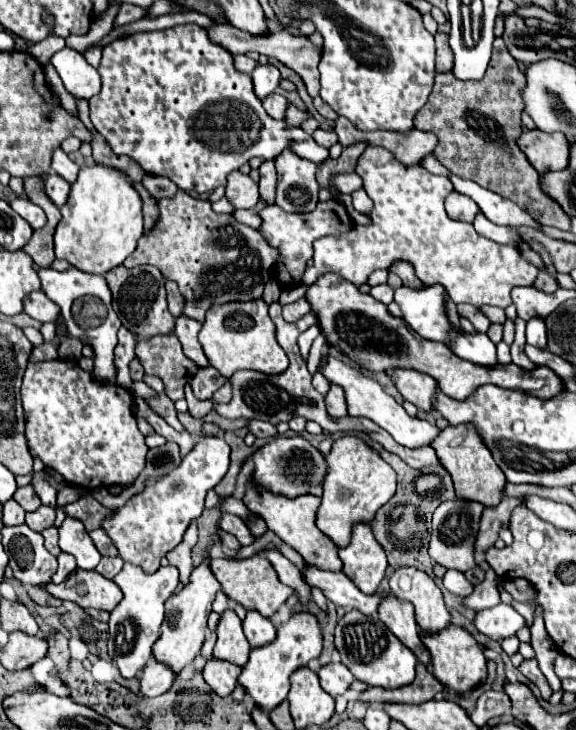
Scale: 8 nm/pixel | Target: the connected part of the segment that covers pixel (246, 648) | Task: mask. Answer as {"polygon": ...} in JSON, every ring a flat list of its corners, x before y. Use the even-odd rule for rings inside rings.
{"polygon":[[227,610,217,626,217,644,213,656,219,660,227,660,237,666,245,666,249,660,251,646,247,644,247,638,243,636,241,620,233,610]]}

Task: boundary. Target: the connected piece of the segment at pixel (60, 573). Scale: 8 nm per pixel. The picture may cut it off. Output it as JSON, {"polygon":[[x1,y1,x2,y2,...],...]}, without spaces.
{"polygon":[[61,552,59,556,57,556,57,560,59,560,59,568,57,568,57,572,53,574,53,584,61,584,63,580,67,580,67,576,75,570,75,558,71,558,69,554,65,554,65,552]]}

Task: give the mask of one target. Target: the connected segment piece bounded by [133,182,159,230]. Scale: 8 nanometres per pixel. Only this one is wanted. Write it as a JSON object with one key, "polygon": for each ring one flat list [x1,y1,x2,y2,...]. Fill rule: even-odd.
{"polygon":[[133,182,133,188,139,192,139,196,141,196,141,200,143,200,145,230,149,230,149,228,153,228,153,224,155,224,155,220,157,220,157,214,159,214,159,210,157,210,157,200,143,188,141,182]]}

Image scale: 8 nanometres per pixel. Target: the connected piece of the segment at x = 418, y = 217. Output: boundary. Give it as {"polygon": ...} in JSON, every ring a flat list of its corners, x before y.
{"polygon":[[367,146,357,160,355,172,363,180,363,190,373,200,369,226,353,226,343,236,327,236,315,242,315,256,303,274,303,284,313,284,317,276,335,272,361,286,377,270,389,270,393,262,409,262,423,284,443,284,453,302,467,302,477,308,489,304,507,308,513,286,531,286,539,274,517,246,501,246,479,236,473,224,455,222,445,214,443,200,453,190,443,176,427,172,423,166,405,166,391,152]]}

